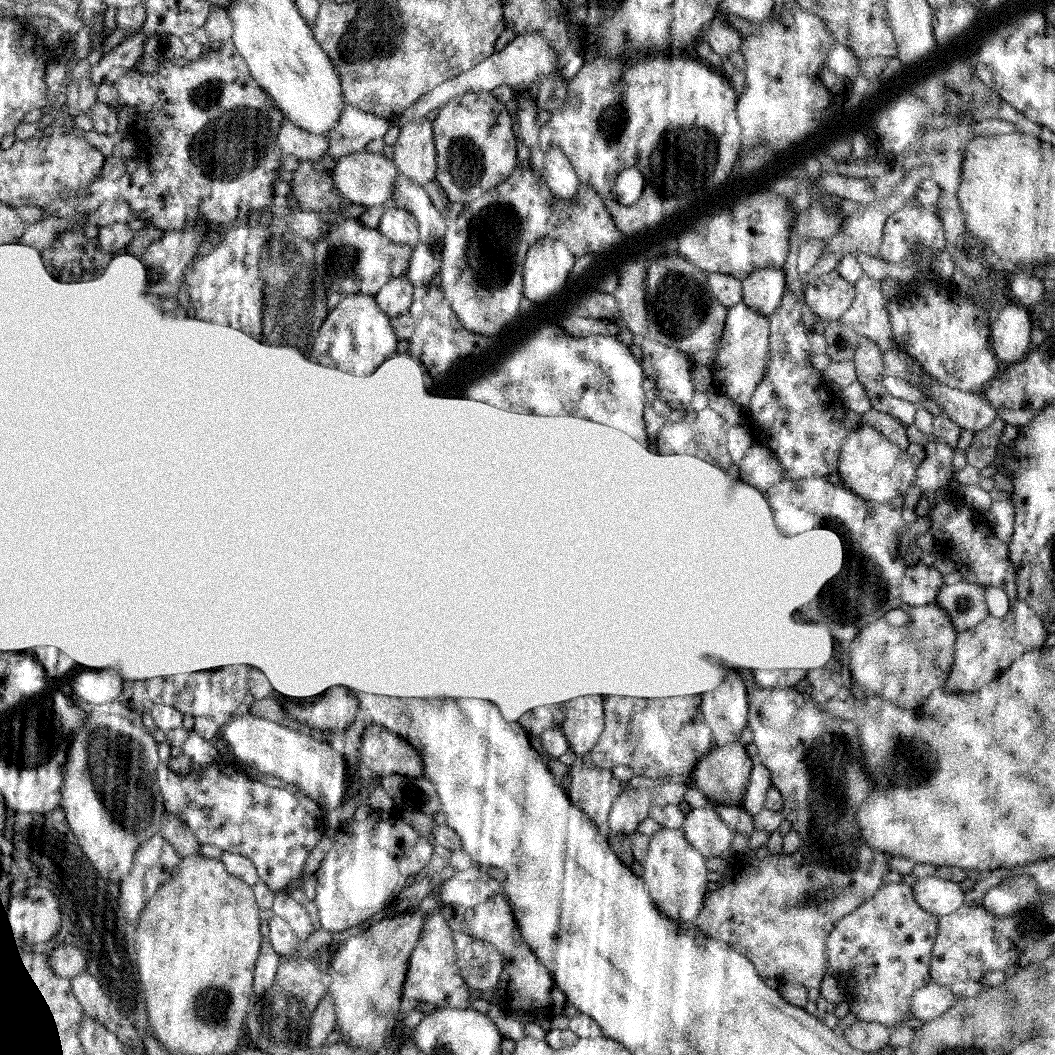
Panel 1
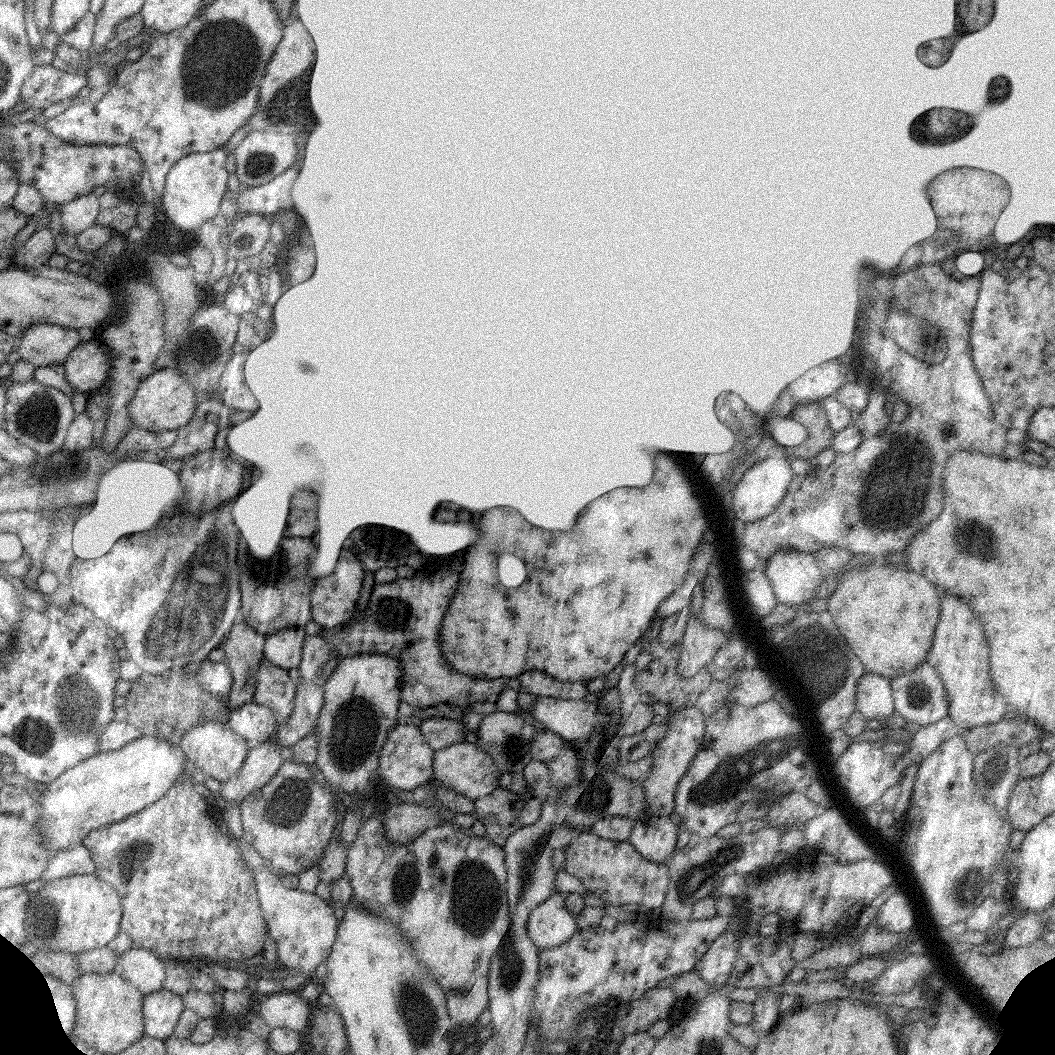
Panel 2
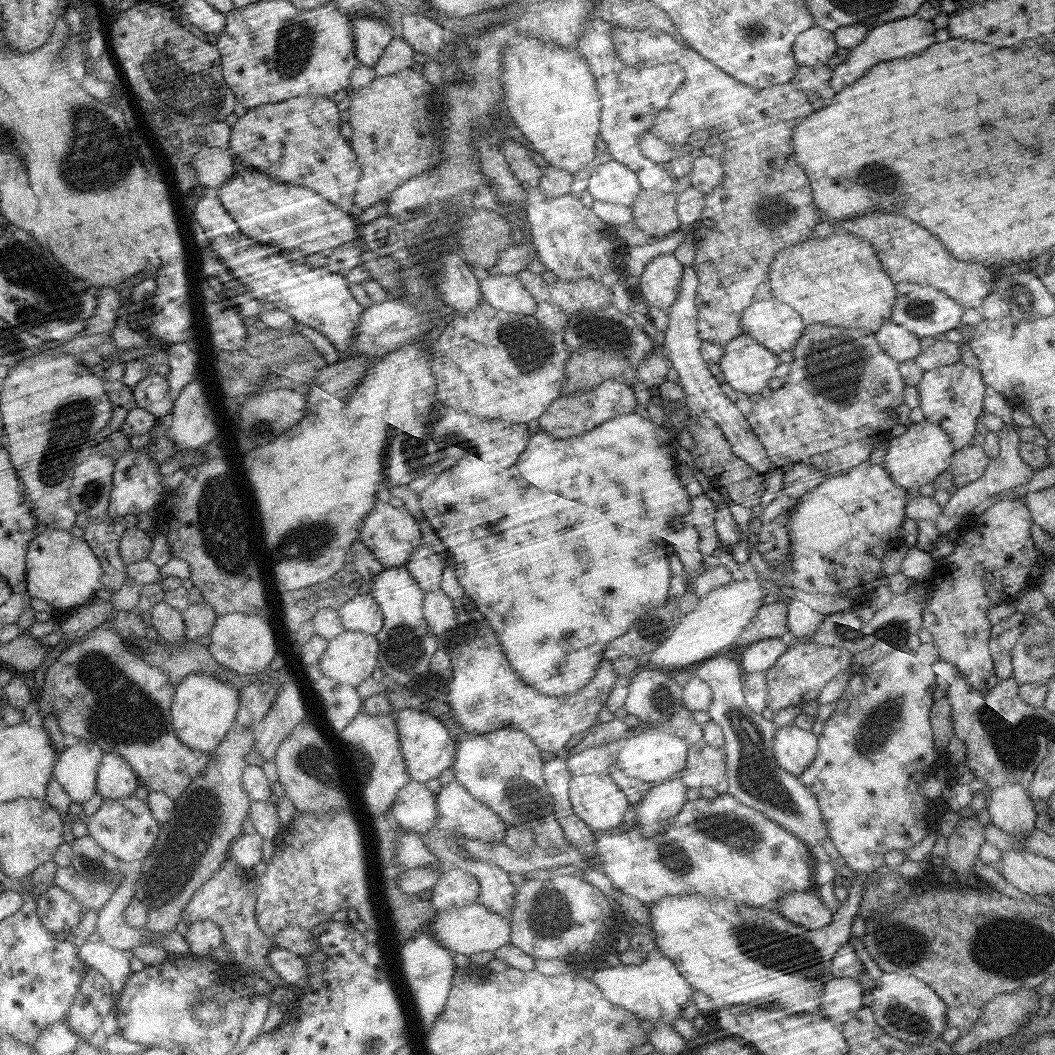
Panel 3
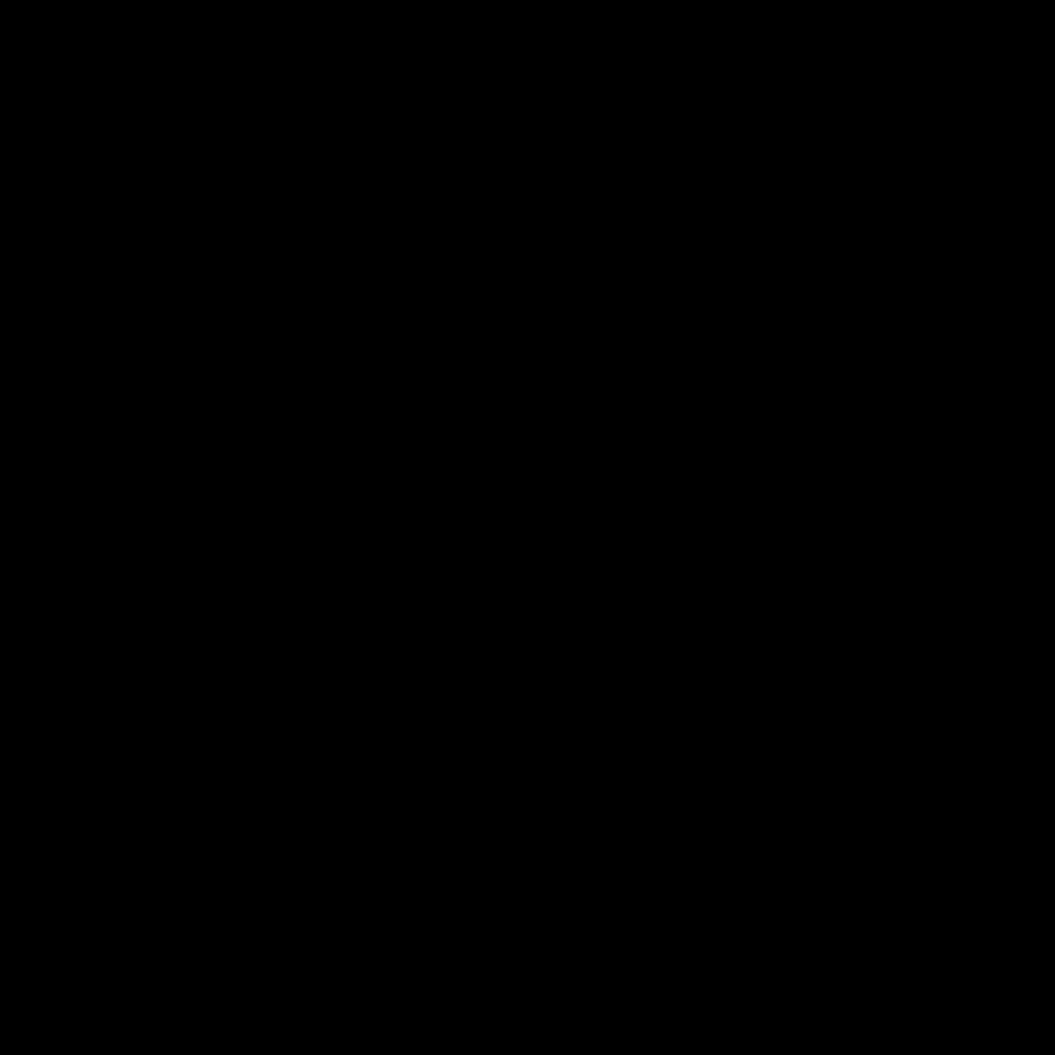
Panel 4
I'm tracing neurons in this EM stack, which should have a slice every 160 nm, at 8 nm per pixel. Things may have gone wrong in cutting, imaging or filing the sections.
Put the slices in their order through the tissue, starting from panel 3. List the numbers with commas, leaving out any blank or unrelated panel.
3, 2, 1

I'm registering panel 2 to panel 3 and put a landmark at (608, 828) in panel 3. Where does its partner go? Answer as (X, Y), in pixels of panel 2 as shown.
(391, 787)

